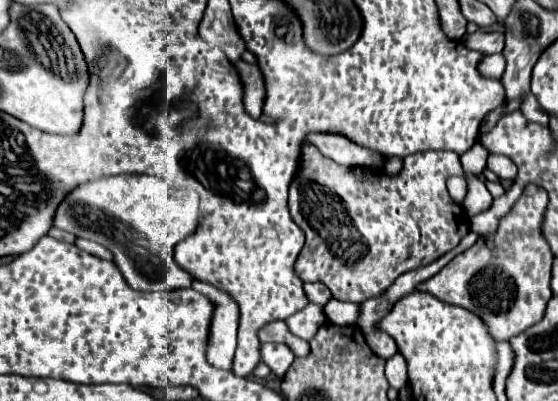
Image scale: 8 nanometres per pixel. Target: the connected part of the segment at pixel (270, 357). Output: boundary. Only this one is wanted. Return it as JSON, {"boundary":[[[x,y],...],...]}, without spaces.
{"boundary":[[[265,343],[263,363],[267,363],[277,377],[283,377],[293,361],[295,361],[295,353],[289,349],[289,345],[285,345],[285,343]]]}

